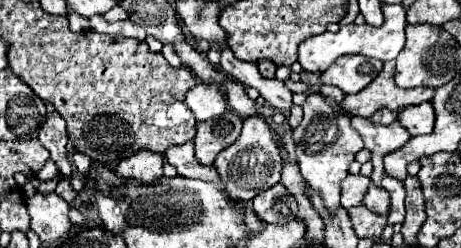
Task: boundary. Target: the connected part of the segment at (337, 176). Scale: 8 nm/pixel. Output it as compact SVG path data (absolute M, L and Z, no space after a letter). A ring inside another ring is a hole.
M317 93L307 97L303 111L303 121L291 133L297 149L297 163L309 187L319 191L327 211L335 211L341 207L341 181L349 175L347 169L355 159L355 153L363 149L363 139L355 129L351 129L349 117L333 111L333 107L329 107Z

